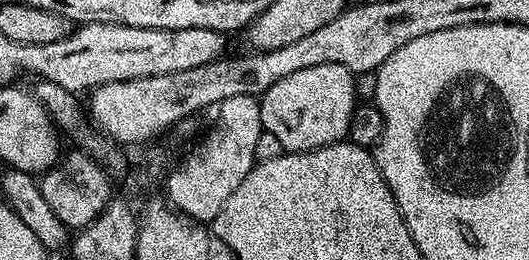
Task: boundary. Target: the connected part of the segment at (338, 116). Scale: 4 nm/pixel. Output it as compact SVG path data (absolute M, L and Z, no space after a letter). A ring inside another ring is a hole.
M337 64L310 66L310 70L297 70L295 74L282 78L282 82L270 86L270 90L266 90L266 94L259 97L265 132L274 134L274 138L282 142L285 152L313 152L316 148L341 143L349 135L352 116L358 107L356 84L352 80L355 80L354 73L346 70L346 66Z

